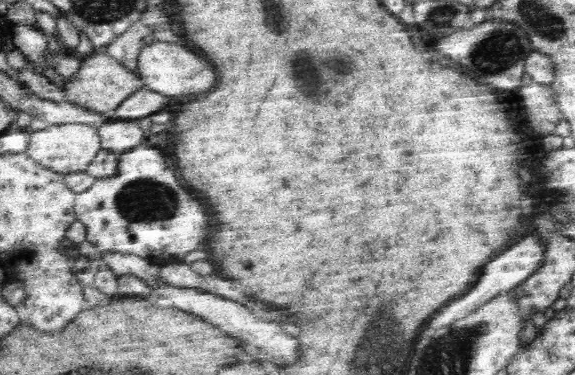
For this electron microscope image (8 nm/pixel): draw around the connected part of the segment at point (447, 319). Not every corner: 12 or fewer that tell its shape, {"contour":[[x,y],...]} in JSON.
{"contour":[[536,237],[485,263],[477,283],[429,323],[443,327],[527,279],[542,260]]}

